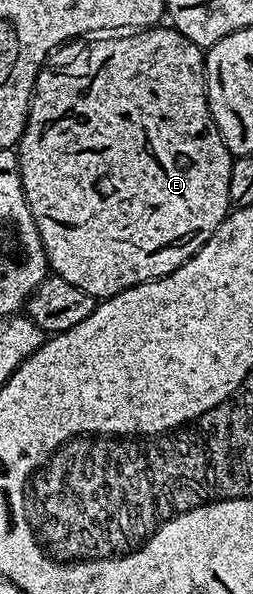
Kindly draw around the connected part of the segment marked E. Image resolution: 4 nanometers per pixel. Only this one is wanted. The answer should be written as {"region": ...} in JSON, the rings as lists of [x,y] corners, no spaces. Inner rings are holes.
{"region":[[[173,26],[162,27],[143,28],[129,34],[110,34],[105,38],[79,38],[51,52],[38,72],[26,125],[16,145],[22,189],[32,210],[36,230],[40,230],[40,242],[46,251],[49,271],[64,278],[64,282],[72,282],[72,286],[80,286],[80,290],[95,298],[115,296],[137,284],[172,274],[172,270],[192,258],[200,246],[212,238],[220,222],[231,211],[228,182],[232,157],[228,146],[224,146],[224,138],[220,138],[220,130],[208,106],[203,49],[197,48]]]}

